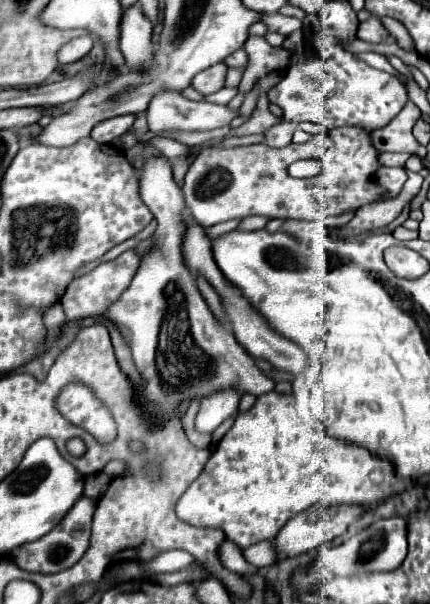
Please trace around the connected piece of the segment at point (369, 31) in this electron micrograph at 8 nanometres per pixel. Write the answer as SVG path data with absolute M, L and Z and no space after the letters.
M369 18L369 20L361 22L361 24L359 24L359 30L357 30L357 38L365 40L365 42L373 42L373 44L389 42L387 30L385 30L385 26L379 22L379 18Z

